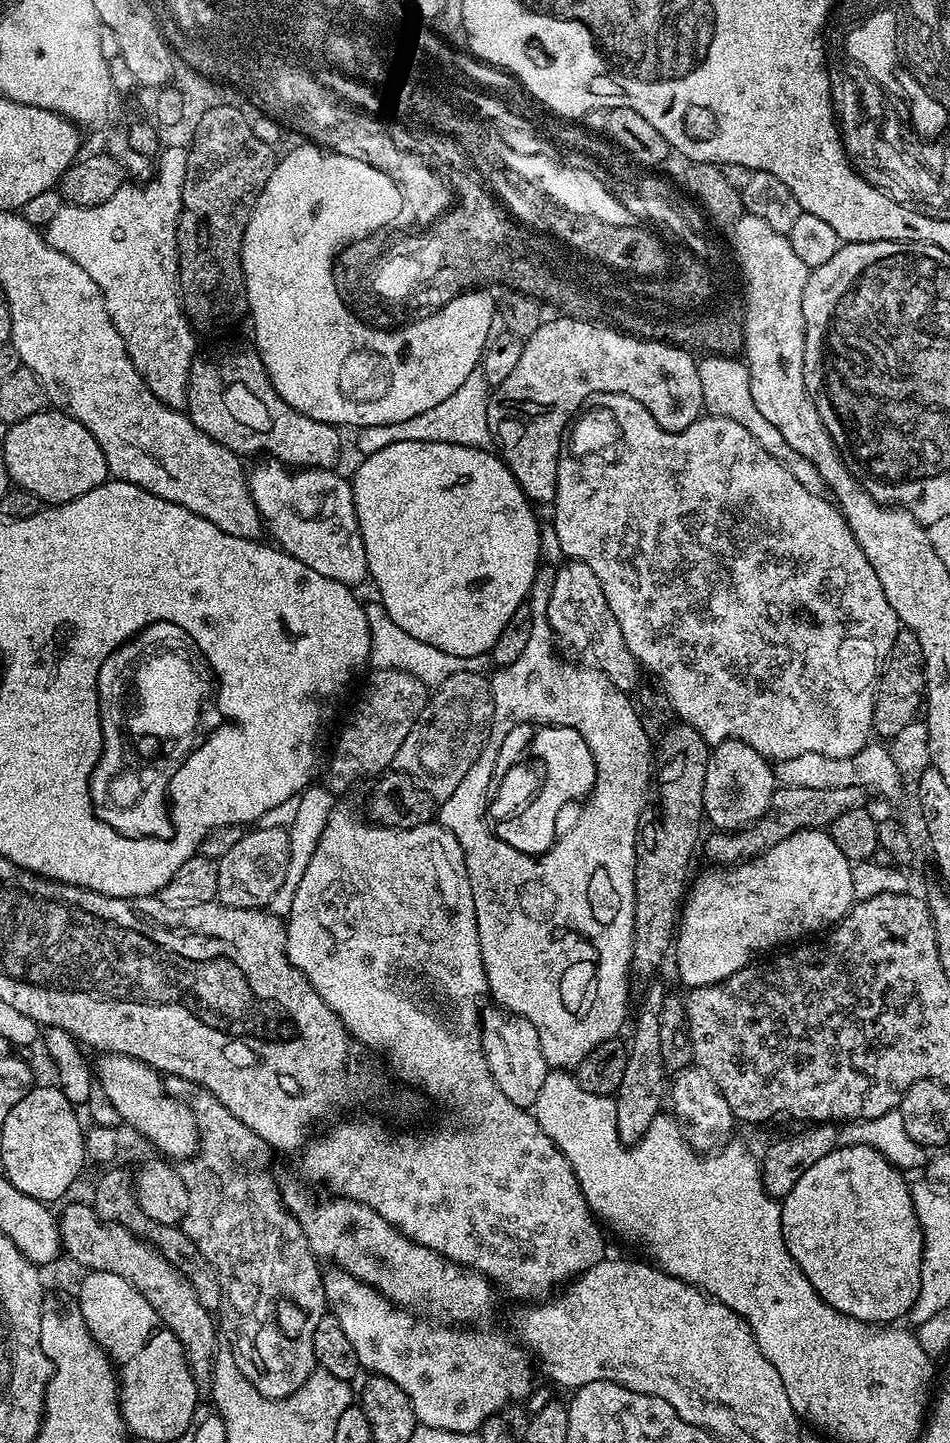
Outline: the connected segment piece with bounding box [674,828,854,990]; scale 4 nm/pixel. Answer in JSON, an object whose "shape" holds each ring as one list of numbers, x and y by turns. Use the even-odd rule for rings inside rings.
{"shape":[[808,828,794,834,766,850,764,855,743,864,708,866,697,880,695,877,691,881,678,916,678,931,674,936,676,972,688,990,717,984,753,963,754,958,771,953,771,948,783,940,799,941,804,938,799,936,815,928,831,929,839,924,853,903,852,864,842,850,834,846,831,835,819,828]]}

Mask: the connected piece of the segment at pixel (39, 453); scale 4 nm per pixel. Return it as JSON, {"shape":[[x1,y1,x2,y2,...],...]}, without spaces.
{"shape":[[45,410,38,414,30,414,30,418,22,418,22,422,7,425,4,436,2,455,6,458,8,479,13,485,22,490,30,490,41,502,48,506,65,504,109,479,110,473,106,466,106,458,102,454,102,446,94,442,94,434,82,426,74,418,59,410]]}

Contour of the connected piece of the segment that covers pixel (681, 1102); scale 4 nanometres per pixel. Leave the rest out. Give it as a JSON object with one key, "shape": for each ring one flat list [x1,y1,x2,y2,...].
{"shape":[[699,1066,684,1068,673,1075,668,1090,669,1103,673,1103,672,1116,682,1130,688,1145,701,1154,717,1152,731,1141,736,1119,725,1096,707,1071]]}

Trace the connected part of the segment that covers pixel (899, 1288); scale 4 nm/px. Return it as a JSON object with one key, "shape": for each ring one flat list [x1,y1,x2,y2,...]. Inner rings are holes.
{"shape":[[845,1144,837,1146,824,1158,819,1158,814,1166,810,1166,802,1178,798,1179,794,1188,782,1199,780,1217,782,1218,782,1238,786,1250,794,1258,796,1265,802,1270,802,1274,814,1286,814,1290,825,1300,835,1312,841,1312,843,1316,849,1316,863,1324,873,1326,888,1326,893,1322,900,1322,908,1315,908,1311,914,1306,920,1289,920,1275,922,1274,922,1250,924,1239,918,1218,914,1214,912,1205,912,1190,909,1181,904,1181,905,1173,893,1166,888,1159,878,1150,861,1144]]}

